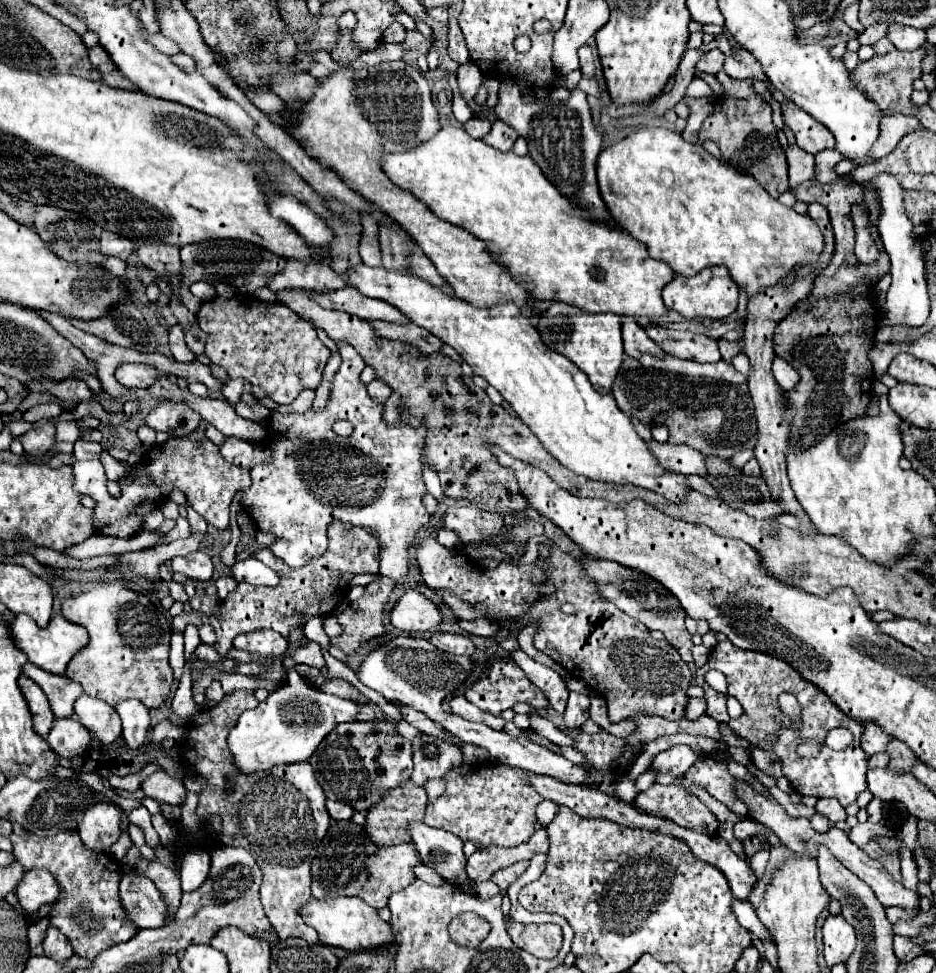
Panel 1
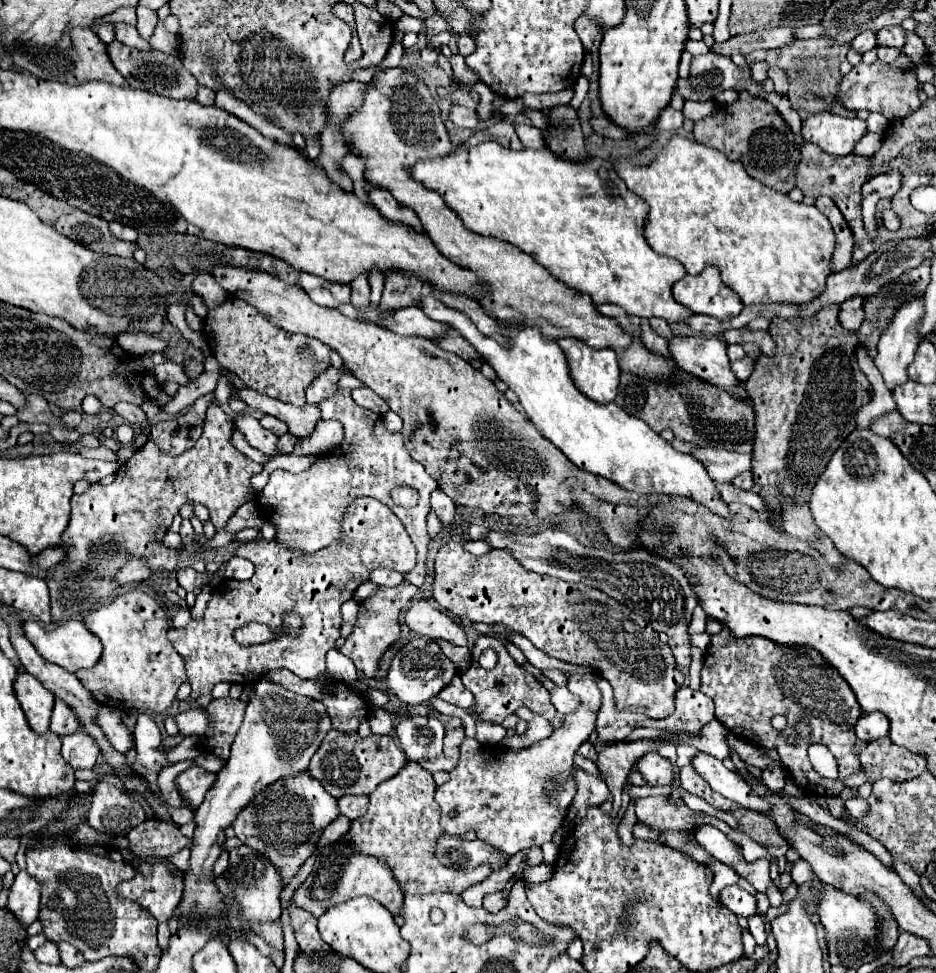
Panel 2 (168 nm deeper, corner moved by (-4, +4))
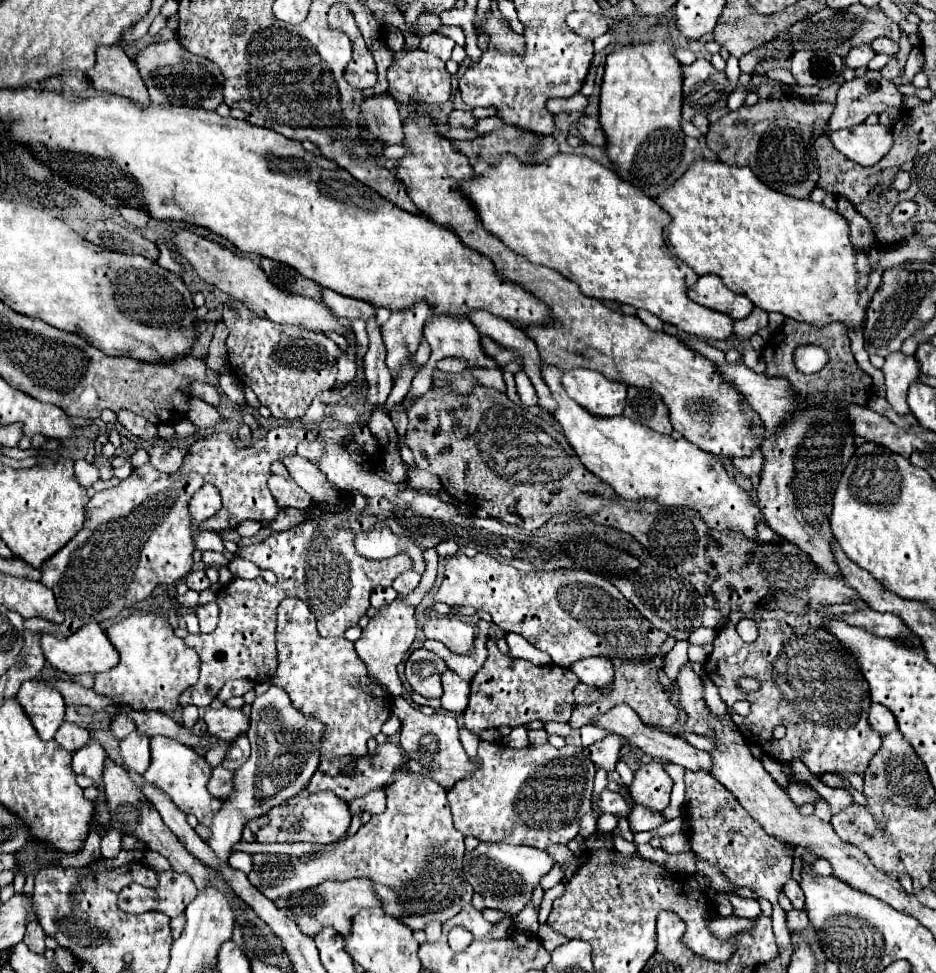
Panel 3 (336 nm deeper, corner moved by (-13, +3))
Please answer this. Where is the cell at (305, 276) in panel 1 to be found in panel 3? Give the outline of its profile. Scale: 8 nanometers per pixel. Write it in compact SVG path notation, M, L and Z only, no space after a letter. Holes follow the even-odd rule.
M320 289L322 291L322 301L326 307L330 307L338 317L346 317L346 319L368 319L368 313L374 313L374 307L366 301L360 299L350 299L344 297L332 289Z

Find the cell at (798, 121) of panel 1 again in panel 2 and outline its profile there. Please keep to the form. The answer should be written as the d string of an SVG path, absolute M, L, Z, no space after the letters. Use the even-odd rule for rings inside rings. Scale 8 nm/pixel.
M833 112L811 116L803 122L803 138L817 144L827 154L847 156L867 132L867 122L859 118L845 118Z

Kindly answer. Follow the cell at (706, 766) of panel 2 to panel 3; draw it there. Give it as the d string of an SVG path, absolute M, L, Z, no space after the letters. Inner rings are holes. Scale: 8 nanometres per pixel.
M616 705L612 709L608 709L606 713L598 715L592 719L592 725L600 727L600 729L608 729L610 733L618 733L622 737L626 737L632 745L640 747L644 753L648 753L650 757L658 757L658 759L664 759L664 761L670 761L670 763L678 763L690 771L706 771L706 773L712 773L712 755L708 751L700 751L696 747L692 747L688 741L684 741L682 737L672 737L660 729L652 729L652 727L646 727L640 717L636 717L636 711L628 709L628 705Z

